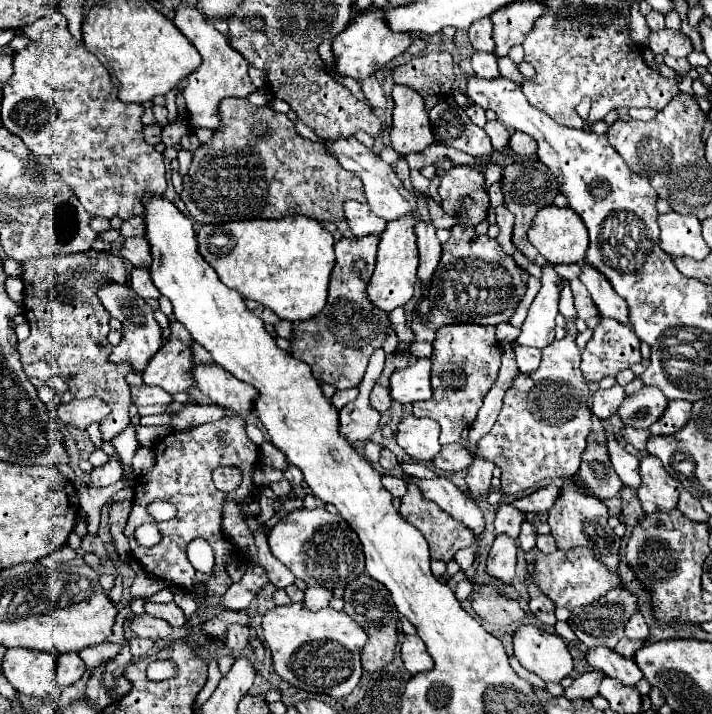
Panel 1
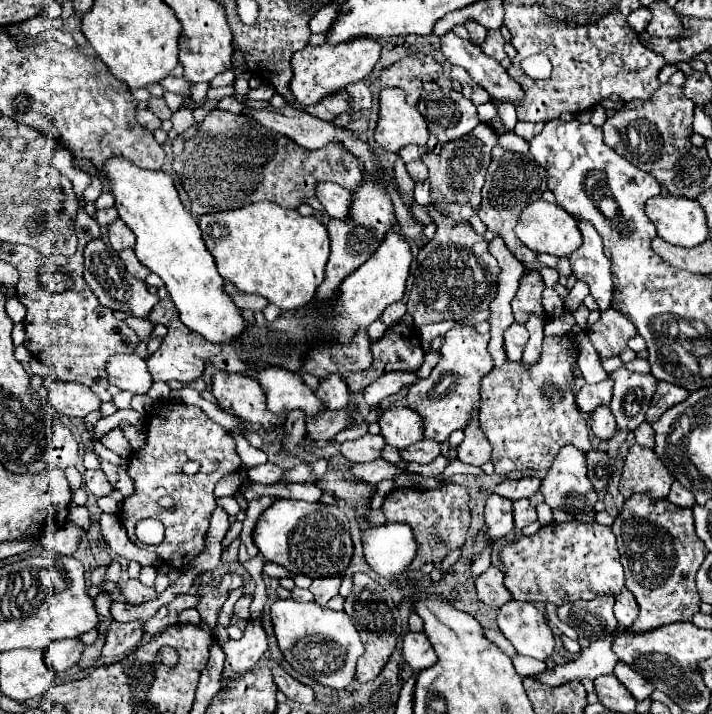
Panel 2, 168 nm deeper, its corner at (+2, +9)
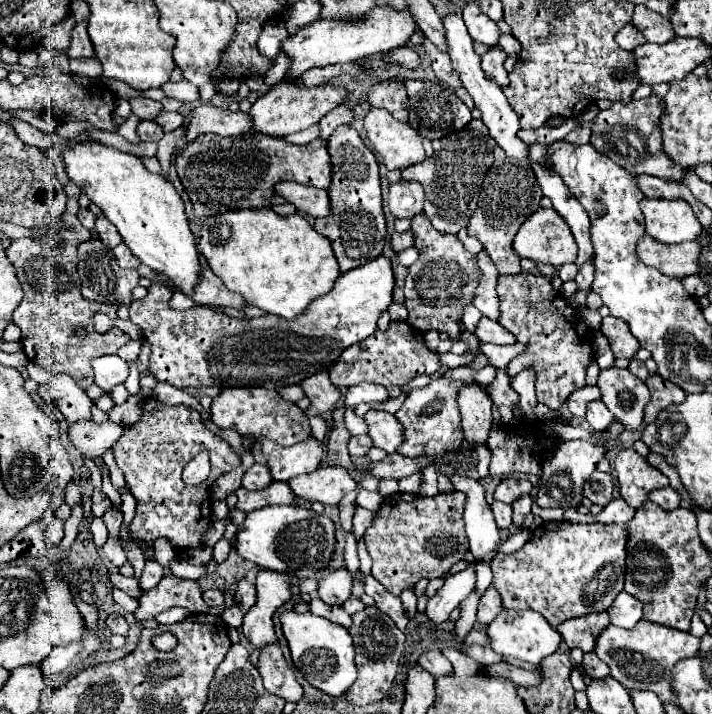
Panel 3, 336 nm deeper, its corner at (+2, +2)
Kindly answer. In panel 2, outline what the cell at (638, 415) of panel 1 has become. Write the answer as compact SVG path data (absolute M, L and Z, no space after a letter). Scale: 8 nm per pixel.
M625 367L609 373L613 379L613 399L609 403L619 429L633 431L645 421L649 401L655 393L657 379L653 375L641 375Z

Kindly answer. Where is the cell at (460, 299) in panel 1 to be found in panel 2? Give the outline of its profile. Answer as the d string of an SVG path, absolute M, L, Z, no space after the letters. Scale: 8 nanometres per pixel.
M427 183L415 185L415 201L429 211L431 221L437 225L435 237L419 249L411 265L411 291L407 299L407 313L415 325L455 321L471 315L471 311L483 311L491 303L491 295L497 287L497 261L487 251L487 241L477 235L469 223L453 223L441 215L427 199Z

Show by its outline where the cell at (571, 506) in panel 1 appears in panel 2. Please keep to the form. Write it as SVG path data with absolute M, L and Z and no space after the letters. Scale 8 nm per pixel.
M573 445L561 447L557 457L553 459L553 465L551 465L547 477L541 481L541 493L545 497L545 503L551 509L561 509L561 511L567 511L569 515L573 515L577 521L593 523L593 515L595 515L593 503L597 501L597 493L587 477L585 453L579 451L577 447L573 447Z

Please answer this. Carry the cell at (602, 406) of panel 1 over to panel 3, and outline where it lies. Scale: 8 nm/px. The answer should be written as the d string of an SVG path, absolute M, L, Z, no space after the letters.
M585 386L585 388L581 388L581 390L575 390L575 392L569 396L569 402L567 402L569 412L571 412L575 418L583 418L587 404L593 402L593 400L599 400L599 396L601 396L601 392L599 392L597 386Z

